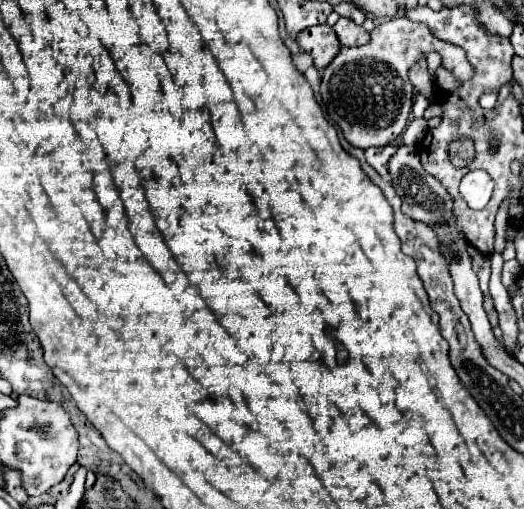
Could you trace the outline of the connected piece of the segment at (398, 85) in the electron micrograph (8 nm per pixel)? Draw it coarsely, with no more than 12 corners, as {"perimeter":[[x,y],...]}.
{"perimeter":[[392,18],[342,46],[320,94],[362,150],[406,128],[410,68],[430,52],[470,82],[460,46]]}

